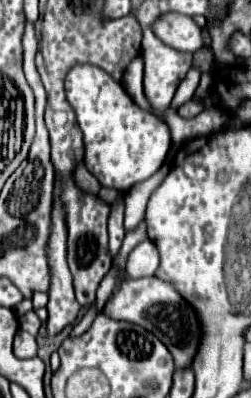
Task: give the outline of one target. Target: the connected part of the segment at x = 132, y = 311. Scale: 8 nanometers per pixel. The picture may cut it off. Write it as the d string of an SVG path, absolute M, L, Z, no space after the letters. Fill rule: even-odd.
M159 277L127 279L121 283L121 289L115 291L115 295L107 301L103 311L113 319L137 323L137 325L145 327L147 331L151 331L153 335L157 335L157 339L163 341L165 347L169 349L169 353L173 355L175 369L191 367L195 353L199 349L203 331L201 331L201 323L199 323L195 309L191 307L191 303L187 303L179 295L179 291L175 291L173 283L163 281Z

